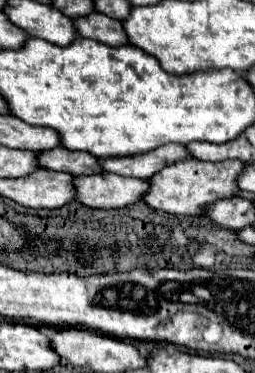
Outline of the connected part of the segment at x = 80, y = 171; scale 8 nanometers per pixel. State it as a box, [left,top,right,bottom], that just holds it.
[37,147,101,175]

